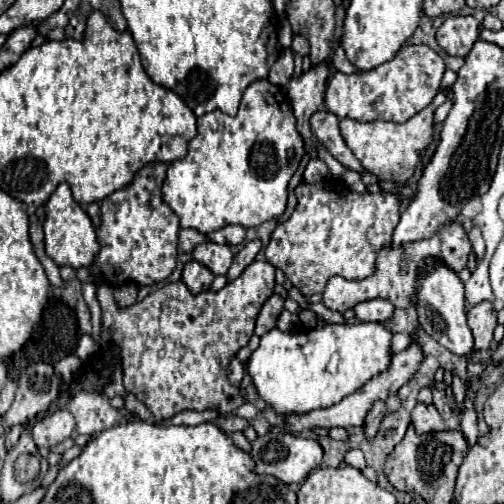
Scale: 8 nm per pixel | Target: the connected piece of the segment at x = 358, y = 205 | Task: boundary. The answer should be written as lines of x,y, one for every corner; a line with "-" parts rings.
324,180
316,184
300,184
296,188
296,210
286,222
280,222
270,234
266,246
266,258
270,264
280,268
286,278
298,288
304,296
312,296
324,290
326,282
340,274
346,280
362,280
376,270
376,256
392,240
392,230
400,220
400,204
392,194
356,194
342,180

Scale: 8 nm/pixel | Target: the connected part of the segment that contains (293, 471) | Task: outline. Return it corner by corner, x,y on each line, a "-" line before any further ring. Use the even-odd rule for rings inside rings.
268,432
266,436
260,436
252,442
252,458
256,462
254,472
256,474
270,474
280,478
284,484
300,484
316,466
320,466
324,456
324,448
318,444
318,440
302,438
290,432

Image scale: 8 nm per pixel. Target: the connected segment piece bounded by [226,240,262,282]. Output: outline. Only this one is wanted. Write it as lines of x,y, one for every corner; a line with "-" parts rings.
254,240
254,242
248,242
236,256
234,256
234,262
232,262
232,266
230,266
230,270
228,270
228,274
226,274
226,280
228,282
232,282
232,280
236,280
240,274
242,274
242,270
254,260
254,256
258,254
258,250
262,248
262,244
258,242
258,240

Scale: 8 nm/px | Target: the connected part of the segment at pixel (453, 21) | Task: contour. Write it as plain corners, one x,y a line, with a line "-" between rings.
450,16
436,30
436,40
450,56
468,56
480,34
480,22
474,16

